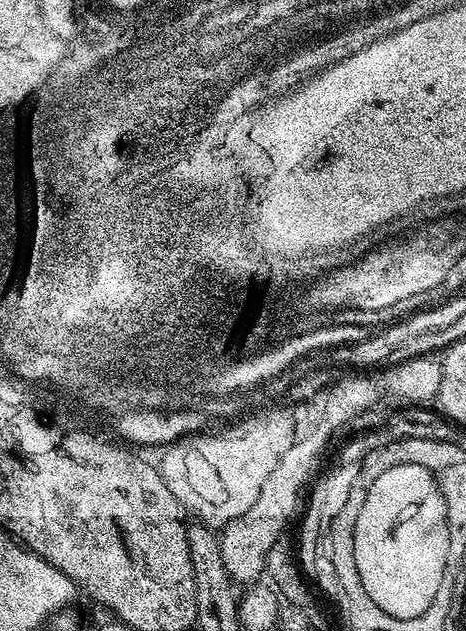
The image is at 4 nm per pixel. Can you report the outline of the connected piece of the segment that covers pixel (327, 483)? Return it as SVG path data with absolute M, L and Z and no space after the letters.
M411 407L404 411L393 413L388 419L384 420L381 426L371 431L369 435L363 435L351 440L341 451L338 467L333 468L327 475L326 473L314 484L310 490L309 505L307 513L303 519L301 527L301 537L299 545L297 541L297 557L299 560L302 572L316 585L316 588L323 592L326 584L322 582L322 578L331 575L335 571L331 561L330 544L327 541L328 533L330 532L333 517L337 517L340 512L341 505L345 503L347 495L347 487L352 477L357 475L359 468L363 464L365 454L371 452L381 445L388 444L391 441L391 435L383 435L384 431L395 431L395 427L399 427L399 423L407 423L407 419L411 419L411 423L415 423L415 419L419 419L419 423L431 423L431 427L447 427L450 420L445 415L436 410L429 411L427 407Z

